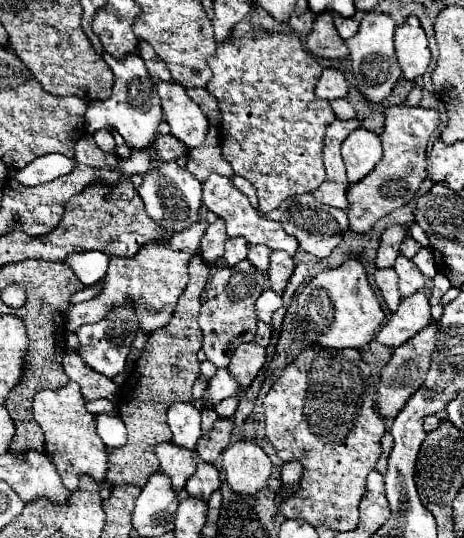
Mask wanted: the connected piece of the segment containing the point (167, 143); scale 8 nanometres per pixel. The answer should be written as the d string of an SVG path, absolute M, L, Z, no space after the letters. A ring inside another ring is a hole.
M158 134L154 152L158 152L158 156L162 160L178 160L180 156L184 156L188 152L188 148L180 140L174 140L174 136L170 136L170 134L166 134L166 136Z

